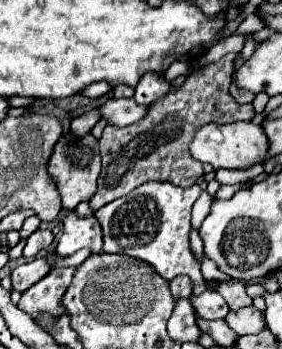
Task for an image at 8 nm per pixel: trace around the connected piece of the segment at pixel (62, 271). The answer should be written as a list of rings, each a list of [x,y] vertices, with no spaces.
[[[57,267],[47,277],[29,287],[21,297],[21,311],[29,313],[37,321],[39,313],[49,313],[51,317],[61,317],[65,313],[63,295],[71,285],[77,267]]]

